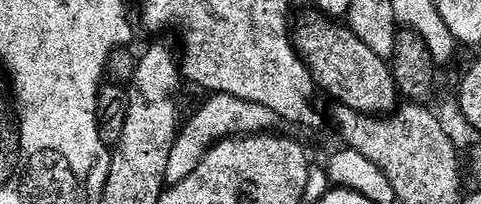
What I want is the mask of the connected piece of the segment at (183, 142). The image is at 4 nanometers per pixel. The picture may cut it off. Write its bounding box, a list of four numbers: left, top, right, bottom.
[165,93,267,186]

